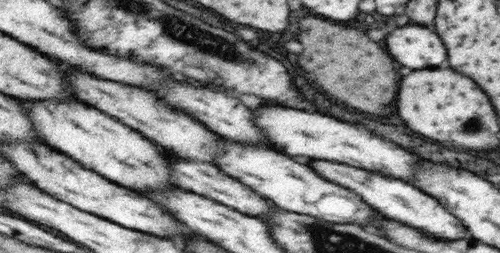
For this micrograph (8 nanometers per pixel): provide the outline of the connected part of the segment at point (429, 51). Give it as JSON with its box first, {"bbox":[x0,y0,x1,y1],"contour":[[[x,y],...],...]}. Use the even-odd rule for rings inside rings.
{"bbox":[386,27,448,69],"contour":[[[398,27],[386,37],[386,47],[392,49],[392,57],[408,69],[430,69],[448,67],[446,49],[442,41],[428,33],[424,27]]]}

